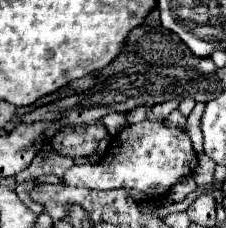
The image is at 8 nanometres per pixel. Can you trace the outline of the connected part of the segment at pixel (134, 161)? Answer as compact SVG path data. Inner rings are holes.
M143 120L139 124L125 126L111 138L107 154L97 164L75 164L65 172L63 182L69 186L85 186L89 190L123 188L137 202L149 202L153 198L167 196L169 188L191 174L197 166L197 156L191 138L181 128L169 128L161 120Z

